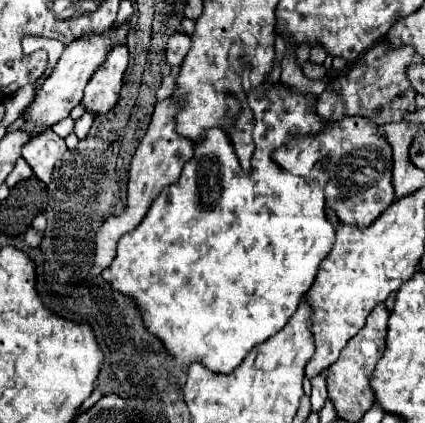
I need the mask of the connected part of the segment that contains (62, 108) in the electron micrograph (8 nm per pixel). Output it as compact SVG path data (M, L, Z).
M128 24L118 28L118 30L108 30L102 36L86 36L86 38L78 38L74 40L70 46L64 48L56 68L52 70L52 74L48 76L48 80L36 88L36 96L34 100L26 106L26 112L22 114L24 118L24 126L20 130L24 130L30 138L44 134L46 130L50 130L56 122L68 118L68 112L80 104L82 94L84 94L84 86L90 80L90 76L98 70L98 66L106 60L106 54L120 42L124 44L128 34Z

